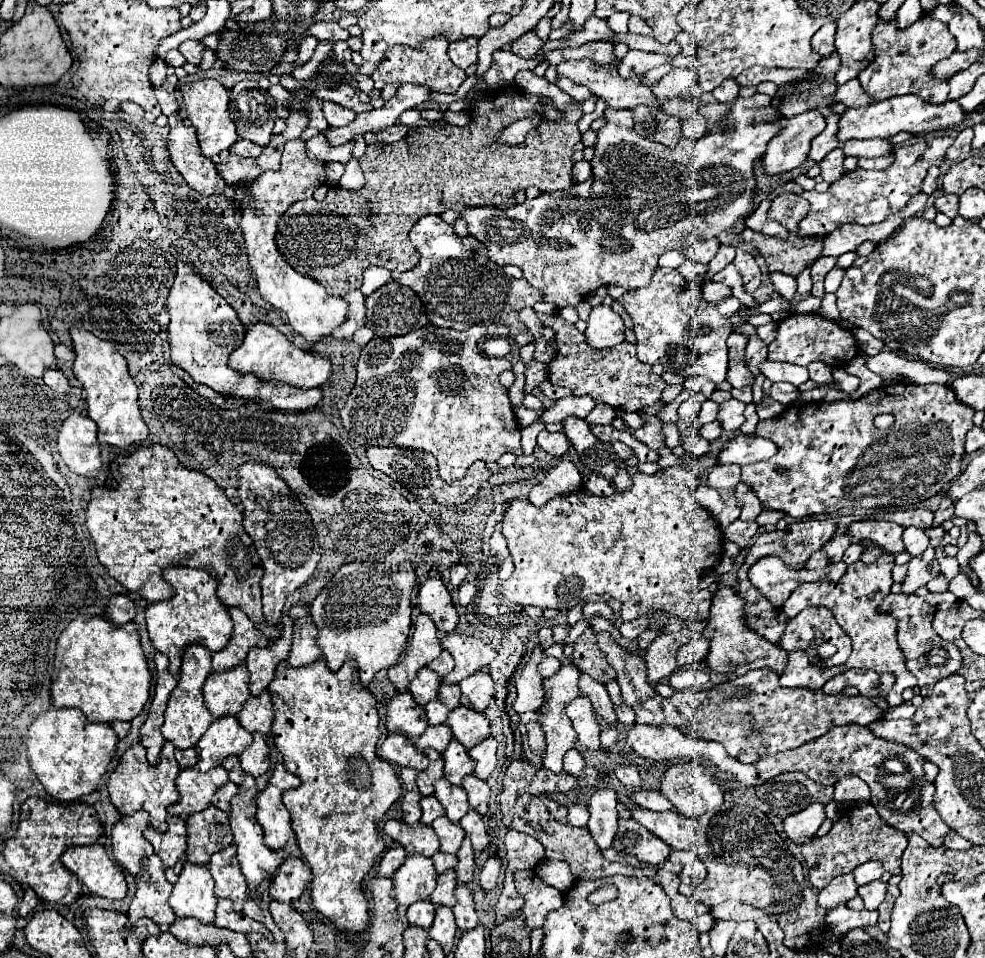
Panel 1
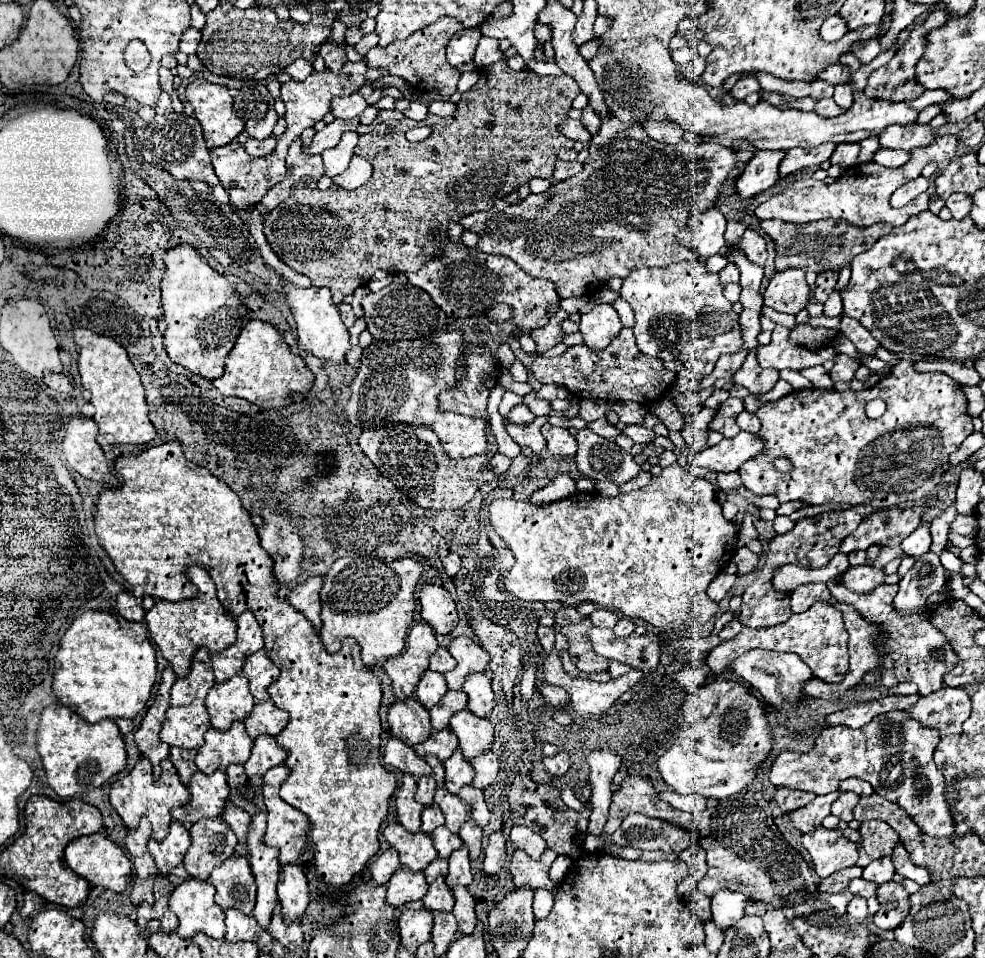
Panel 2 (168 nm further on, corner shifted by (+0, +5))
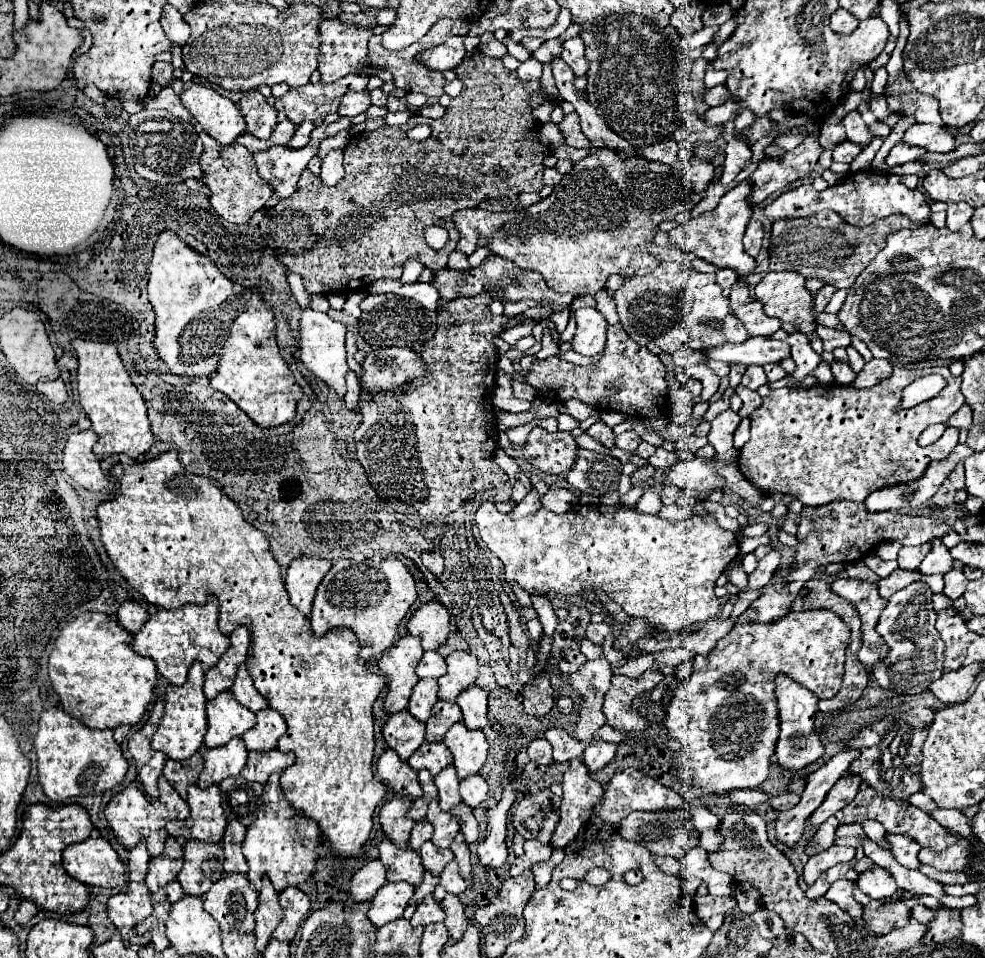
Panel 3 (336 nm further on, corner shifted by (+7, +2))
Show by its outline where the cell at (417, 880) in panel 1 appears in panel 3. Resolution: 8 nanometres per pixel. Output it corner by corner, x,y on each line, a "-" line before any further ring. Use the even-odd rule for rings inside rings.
386,883
372,899
368,909
368,919
376,923
376,927
382,927
390,921
396,921
402,917
404,907
408,905
410,897
414,895
414,887
408,883

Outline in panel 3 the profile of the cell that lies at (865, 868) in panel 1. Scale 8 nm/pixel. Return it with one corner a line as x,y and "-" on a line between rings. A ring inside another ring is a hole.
872,865
868,871
860,873
860,879
856,881
856,885
862,889
862,893
866,893
868,897
872,897
876,901
890,899
898,891
896,879
878,865

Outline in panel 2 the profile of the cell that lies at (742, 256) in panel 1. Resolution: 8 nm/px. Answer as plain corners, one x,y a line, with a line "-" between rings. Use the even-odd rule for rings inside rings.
745,230
739,246
741,246
741,250
745,252
745,256
751,264
765,266
767,250
765,250
765,240
763,240
761,234
757,234
755,230

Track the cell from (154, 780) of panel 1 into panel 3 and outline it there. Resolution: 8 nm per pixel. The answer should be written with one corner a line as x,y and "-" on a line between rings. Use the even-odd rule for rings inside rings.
162,777
160,779
160,797
158,799
148,799
144,795
144,791
140,789
140,783
132,783
122,793
118,793
116,797
110,799
110,803
104,809
104,815
106,815
106,821
110,823
116,839
120,841
122,847
132,849
140,841
146,841
150,855
158,857
162,853
164,841
168,837
164,825
168,821
174,821
174,819
180,819
180,821
188,819
190,817
190,807
184,799
180,799
180,795
176,795
176,791
172,791
172,785

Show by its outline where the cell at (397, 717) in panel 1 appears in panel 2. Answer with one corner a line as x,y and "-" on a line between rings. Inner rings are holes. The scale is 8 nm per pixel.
415,696
397,700
387,714
389,730
395,738
401,738
405,744
415,746
429,738
431,722
429,712
415,700

